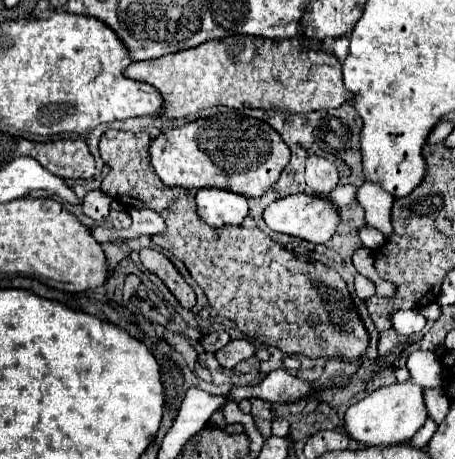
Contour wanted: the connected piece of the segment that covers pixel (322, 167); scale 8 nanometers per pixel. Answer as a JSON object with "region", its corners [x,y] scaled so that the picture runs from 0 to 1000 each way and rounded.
{"region":[[[677,342],[668,386],[673,386],[673,403],[695,425],[712,425],[743,403],[743,368],[712,342]]]}

